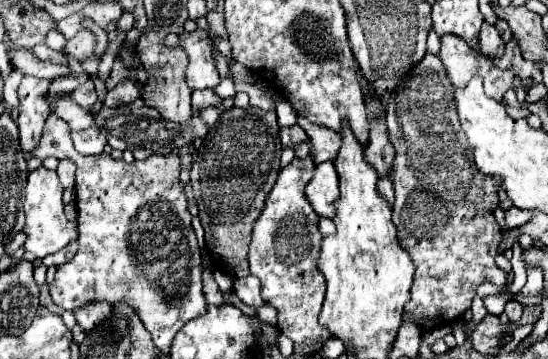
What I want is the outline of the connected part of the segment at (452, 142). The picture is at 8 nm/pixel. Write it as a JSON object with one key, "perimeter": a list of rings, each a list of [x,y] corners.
{"perimeter":[[[426,53],[424,59],[404,77],[396,89],[390,93],[386,103],[386,125],[396,149],[396,163],[392,171],[396,203],[392,207],[392,221],[398,229],[398,241],[408,251],[416,265],[412,299],[404,309],[406,321],[416,321],[422,329],[436,329],[442,325],[452,325],[470,309],[476,289],[490,281],[498,287],[506,285],[506,273],[498,269],[494,257],[502,241],[502,231],[494,219],[494,209],[498,207],[498,187],[502,179],[484,175],[478,171],[472,159],[472,147],[460,131],[460,121],[454,105],[454,85],[450,83],[442,61]]]}

